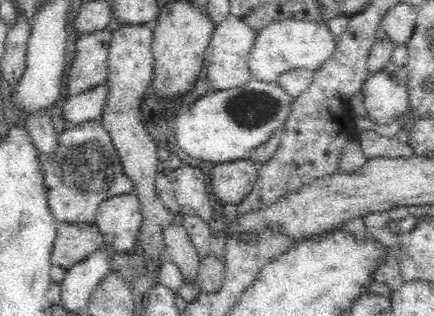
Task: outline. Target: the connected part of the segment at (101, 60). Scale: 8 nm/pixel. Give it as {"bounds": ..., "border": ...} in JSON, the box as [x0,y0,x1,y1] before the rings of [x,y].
{"bounds":[68,26,112,94],"border":[[[106,26],[80,35],[68,75],[68,93],[77,94],[107,81],[112,33],[112,28]]]}

